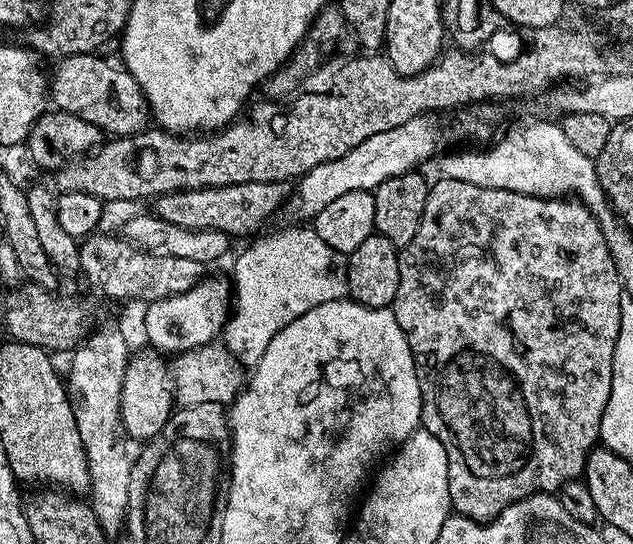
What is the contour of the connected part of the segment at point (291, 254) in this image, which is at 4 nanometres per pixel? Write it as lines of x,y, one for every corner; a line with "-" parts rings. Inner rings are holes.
315,229
308,230
286,230
282,234
274,234
270,238
264,239
262,242
256,242
253,246
248,246
236,258
236,282
234,278
234,305
230,310
228,325
222,331
223,345
235,354
245,367
255,367
256,363
262,360
262,356
266,352
266,348
270,348
270,340
278,332
282,332
282,328
286,328
286,324
290,324
294,320
298,320
298,316
302,316
306,312
310,312
310,308
321,306
327,302
339,302
348,294
348,267
346,265
345,255
340,254
334,248
330,248
330,244
326,244
326,240
322,240
322,236
318,236

